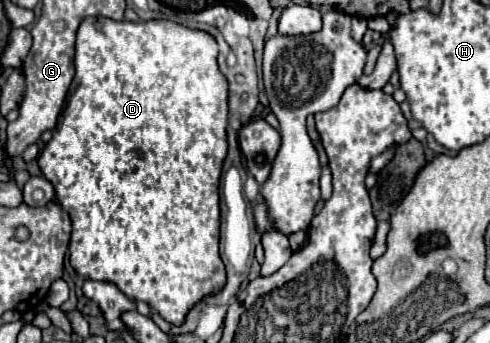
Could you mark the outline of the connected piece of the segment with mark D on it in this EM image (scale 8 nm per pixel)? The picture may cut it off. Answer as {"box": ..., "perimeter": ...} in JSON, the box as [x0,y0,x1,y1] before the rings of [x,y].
{"box":[38,17,228,325],"perimeter":[[[88,17],[82,21],[76,39],[76,75],[68,91],[66,107],[52,139],[46,143],[38,157],[42,175],[54,185],[58,203],[72,219],[70,239],[70,263],[78,275],[94,281],[114,283],[128,299],[148,303],[156,313],[172,325],[182,325],[188,311],[206,295],[222,289],[226,283],[226,269],[218,253],[220,239],[220,175],[228,153],[226,128],[228,125],[228,83],[218,69],[218,45],[206,31],[194,31],[184,25],[166,19],[154,19],[146,23],[112,21],[104,17]]]}

